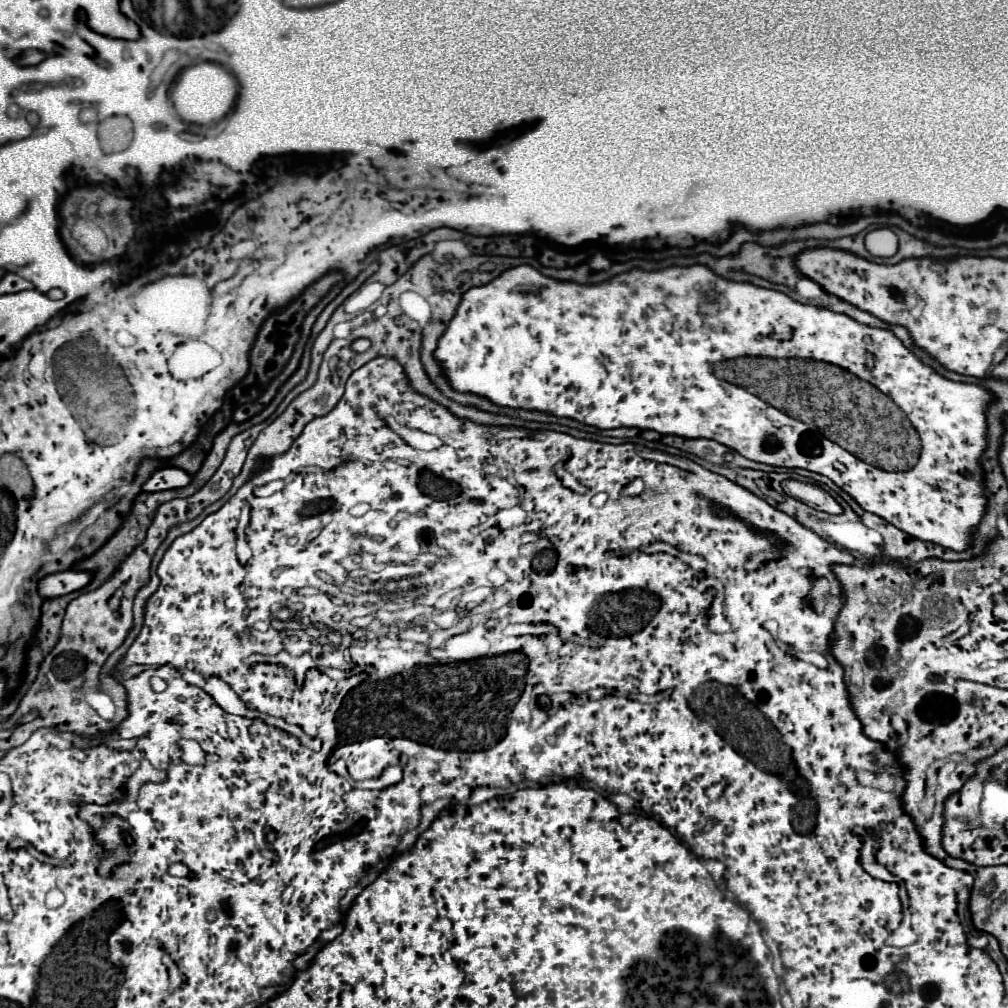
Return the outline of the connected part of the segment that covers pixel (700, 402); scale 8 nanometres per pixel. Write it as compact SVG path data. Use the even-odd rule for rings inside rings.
M520 265L520 267L504 271L492 283L482 285L482 287L472 287L470 291L464 293L462 303L458 307L458 313L454 315L454 319L448 325L448 329L440 337L440 343L438 343L438 349L436 349L434 355L442 363L444 373L448 377L450 385L456 391L478 393L482 397L488 397L492 403L496 403L500 407L524 407L524 409L544 411L544 413L558 415L558 417L570 417L570 419L582 421L586 425L594 425L598 429L638 427L638 429L654 429L654 431L658 431L662 435L680 435L680 437L690 437L690 439L708 437L708 439L714 439L718 443L728 445L730 449L734 449L740 455L744 455L744 457L748 457L752 461L758 461L758 463L768 463L768 465L774 465L774 467L788 467L788 469L802 467L802 469L816 471L820 475L828 475L840 489L850 493L866 511L872 511L872 513L880 515L882 519L886 519L888 523L896 525L898 529L906 531L912 537L918 537L922 541L932 541L932 543L944 545L944 547L954 549L954 551L964 551L964 549L968 549L972 545L972 533L974 533L976 525L980 523L980 519L984 515L984 509L986 509L984 471L980 467L980 455L986 449L986 415L984 415L984 411L986 411L988 403L992 401L990 391L986 391L986 389L982 389L978 385L954 383L954 381L944 379L932 367L928 367L920 359L916 359L914 353L908 351L902 345L902 341L896 339L888 329L866 327L862 323L850 319L848 315L834 313L834 311L828 311L828 309L820 309L820 307L814 307L814 305L798 303L798 301L790 299L788 295L784 295L780 291L760 289L760 287L750 285L750 283L726 281L726 279L718 277L716 273L712 273L706 265L668 267L668 269L662 269L662 271L632 269L628 273L622 273L622 275L614 277L614 279L606 281L604 285L590 285L590 287L582 287L578 283L554 281L550 277L540 275L530 265ZM744 355L820 359L820 361L826 361L826 363L832 363L832 365L838 365L838 367L846 367L854 375L860 375L860 379L868 379L874 387L878 387L882 393L886 393L900 409L904 409L904 413L910 417L912 425L916 427L916 431L920 435L920 441L922 441L922 453L920 453L920 459L918 459L916 467L910 469L910 471L880 471L880 469L874 469L870 465L864 465L864 461L856 459L852 453L844 451L842 447L836 447L836 443L832 443L830 439L826 439L818 431L812 431L806 423L800 423L798 419L792 419L790 415L784 415L782 411L770 409L768 403L764 403L762 399L756 399L754 395L750 395L742 387L730 387L730 383L720 381L718 377L714 377L714 373L710 373L710 365L712 363L734 359L734 357L744 357Z

